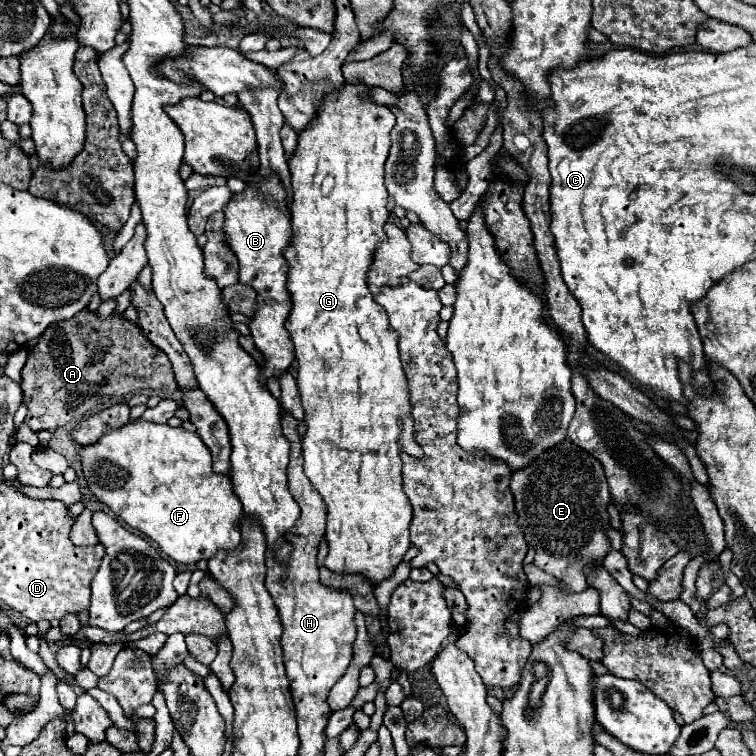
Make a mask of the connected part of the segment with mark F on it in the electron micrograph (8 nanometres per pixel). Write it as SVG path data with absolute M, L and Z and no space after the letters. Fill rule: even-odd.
M132 420L122 428L104 432L94 444L78 450L86 488L106 504L128 526L152 538L160 550L178 564L196 564L202 558L214 556L218 550L234 550L240 544L238 524L242 518L242 504L232 490L228 476L212 472L212 456L198 434L168 424L150 424Z

